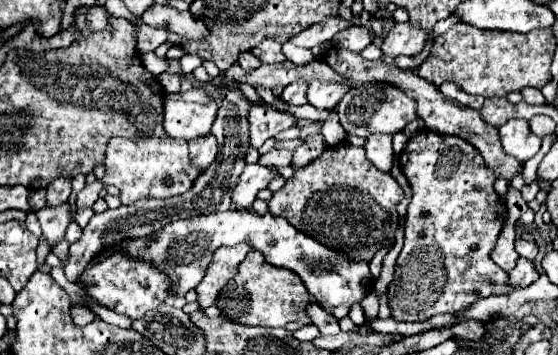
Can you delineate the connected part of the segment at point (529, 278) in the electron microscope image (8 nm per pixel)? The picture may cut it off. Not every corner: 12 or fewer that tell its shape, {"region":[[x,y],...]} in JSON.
{"region":[[518,259],[508,273],[510,287],[532,285],[538,275],[532,261]]}

